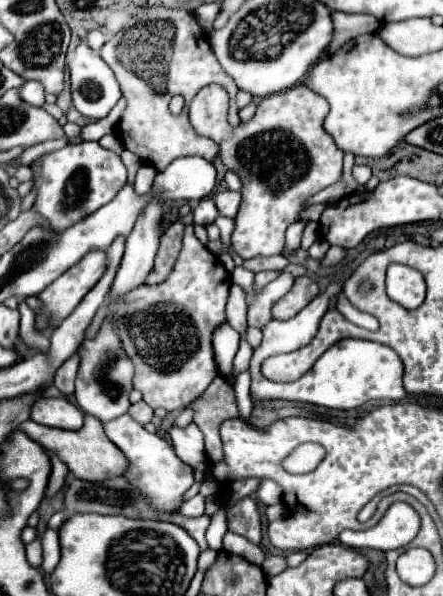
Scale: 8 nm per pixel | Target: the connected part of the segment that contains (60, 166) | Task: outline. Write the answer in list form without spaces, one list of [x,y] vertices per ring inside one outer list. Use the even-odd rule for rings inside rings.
[[[82,141],[42,155],[40,173],[32,179],[32,185],[36,189],[32,209],[46,221],[50,231],[62,233],[116,197],[118,189],[126,185],[126,167],[114,151],[108,151],[94,141]]]

